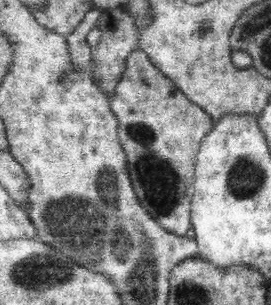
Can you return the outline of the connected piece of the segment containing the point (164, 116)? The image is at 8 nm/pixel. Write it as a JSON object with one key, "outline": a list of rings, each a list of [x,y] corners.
{"outline":[[[140,49],[127,59],[123,76],[117,85],[110,107],[118,117],[118,135],[126,153],[130,182],[142,208],[150,213],[164,229],[182,237],[190,229],[191,201],[195,193],[195,163],[206,135],[212,129],[211,117],[171,80],[168,79]]]}

